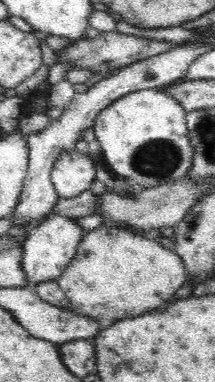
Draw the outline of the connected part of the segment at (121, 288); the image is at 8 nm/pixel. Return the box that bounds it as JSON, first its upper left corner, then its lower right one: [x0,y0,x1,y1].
[58,224,187,330]

